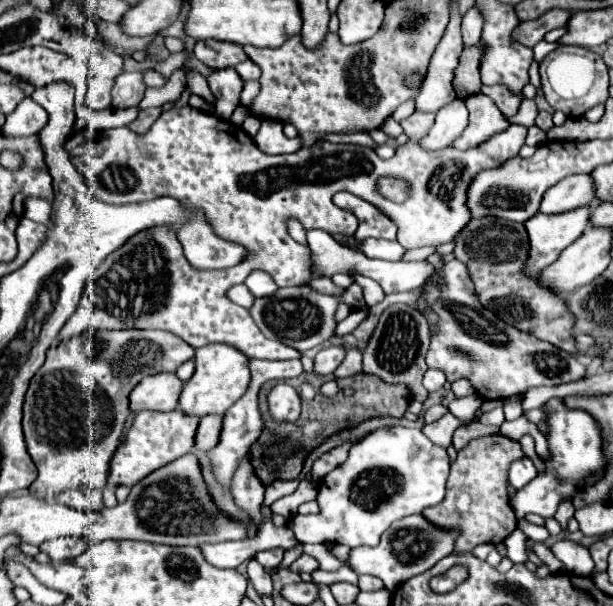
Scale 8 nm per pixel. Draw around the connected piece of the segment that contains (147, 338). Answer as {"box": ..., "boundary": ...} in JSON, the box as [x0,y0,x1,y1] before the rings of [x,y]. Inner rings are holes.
{"box":[23,330,195,498],"boundary":[[[87,330],[83,334],[77,334],[61,344],[53,344],[49,350],[47,350],[47,360],[45,364],[37,370],[37,374],[31,378],[31,384],[29,384],[29,390],[25,394],[25,402],[23,402],[23,434],[25,434],[25,444],[27,444],[27,452],[31,454],[33,462],[37,464],[37,470],[39,470],[39,476],[37,480],[33,482],[31,490],[39,496],[39,498],[53,498],[61,488],[75,488],[75,486],[91,486],[91,488],[103,488],[107,484],[107,476],[109,476],[109,462],[119,446],[119,438],[121,438],[121,432],[125,428],[125,420],[129,418],[131,410],[129,410],[129,394],[131,390],[141,382],[143,376],[147,374],[159,374],[159,372],[167,372],[169,368],[179,368],[183,362],[191,360],[195,356],[195,350],[189,348],[189,344],[181,342],[181,338],[169,334],[169,332],[163,332],[163,330]],[[131,360],[139,360],[139,364],[133,368],[129,366]]]}

